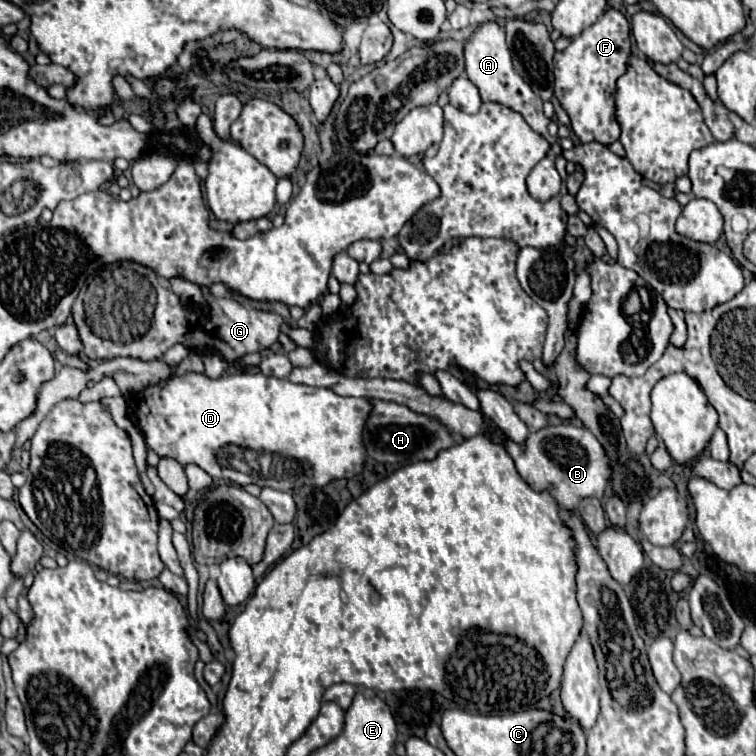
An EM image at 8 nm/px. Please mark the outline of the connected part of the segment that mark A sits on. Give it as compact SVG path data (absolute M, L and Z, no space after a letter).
M484 22L468 40L466 40L466 74L472 80L472 84L480 90L482 102L498 102L514 112L520 112L526 122L544 136L548 142L554 142L552 136L548 134L548 124L550 120L542 112L542 100L532 92L532 88L522 80L522 76L514 70L512 66L512 56L506 46L506 36L504 30L496 22Z

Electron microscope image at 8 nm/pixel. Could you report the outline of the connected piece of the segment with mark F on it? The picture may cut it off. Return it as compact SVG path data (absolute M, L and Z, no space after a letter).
M608 8L596 24L586 28L578 38L574 38L566 50L554 54L554 96L568 112L572 122L572 132L576 138L586 142L600 142L610 146L620 138L620 124L616 122L614 90L616 80L626 72L628 58L632 54L630 42L630 22L614 8Z

